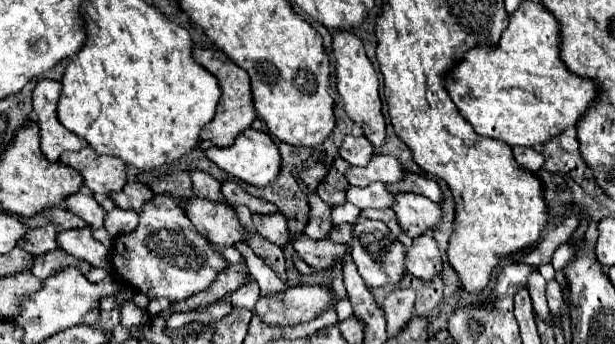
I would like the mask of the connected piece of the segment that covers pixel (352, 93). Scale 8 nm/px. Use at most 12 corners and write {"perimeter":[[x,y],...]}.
{"perimeter":[[336,32],[336,78],[348,118],[386,142],[378,74],[352,32]]}

